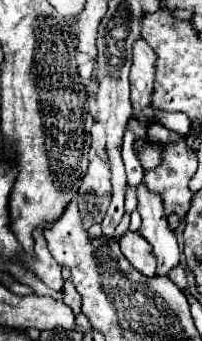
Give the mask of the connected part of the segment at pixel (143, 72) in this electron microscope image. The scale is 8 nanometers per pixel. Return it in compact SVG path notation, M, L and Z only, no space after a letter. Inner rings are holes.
M137 38L133 44L133 64L129 72L129 84L131 84L131 102L133 102L133 114L143 124L153 124L153 120L143 118L141 110L151 104L151 92L153 92L153 66L155 64L155 52L151 52L151 46Z

